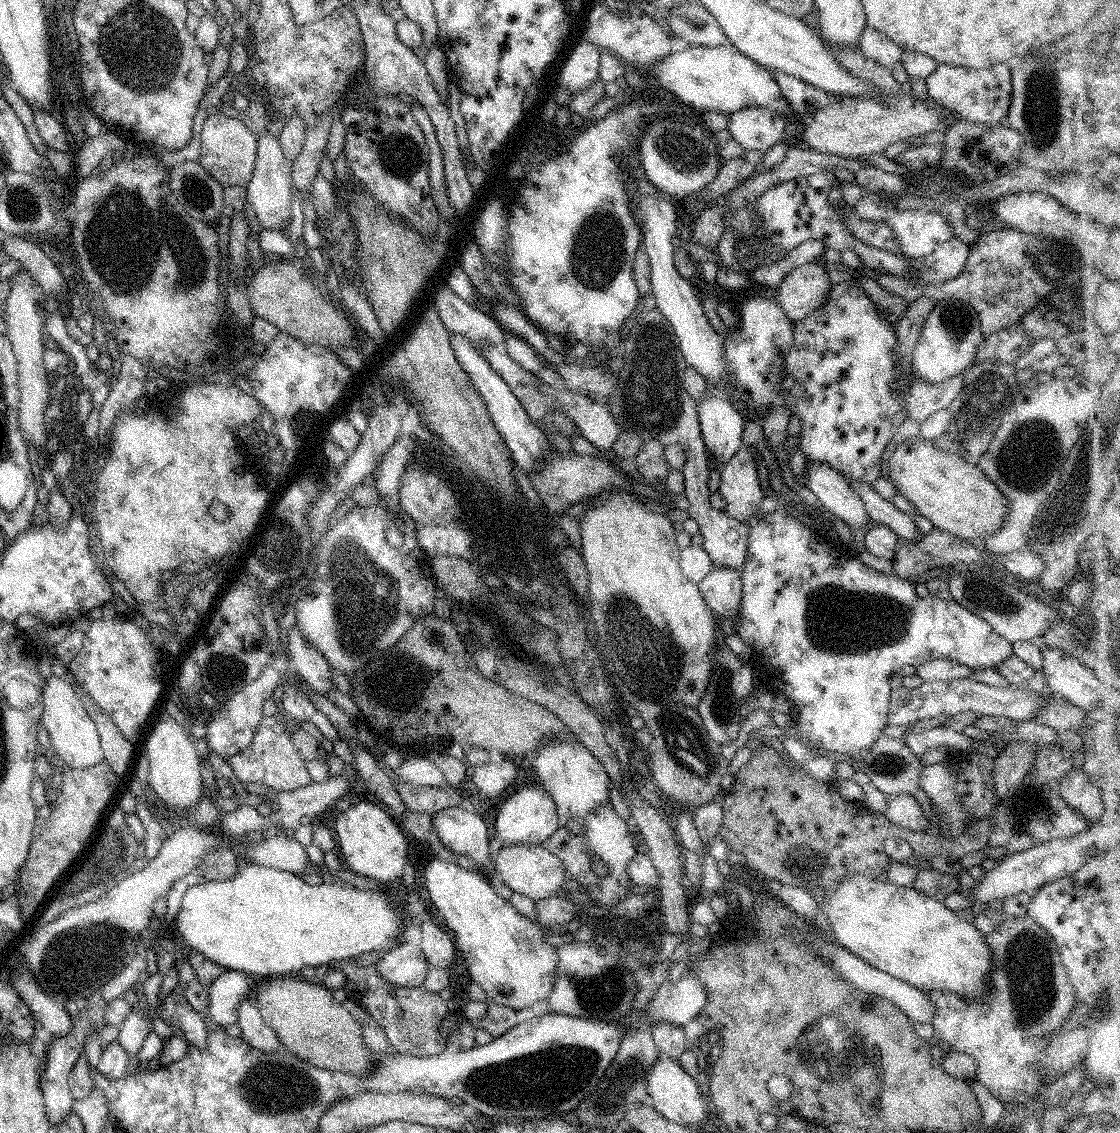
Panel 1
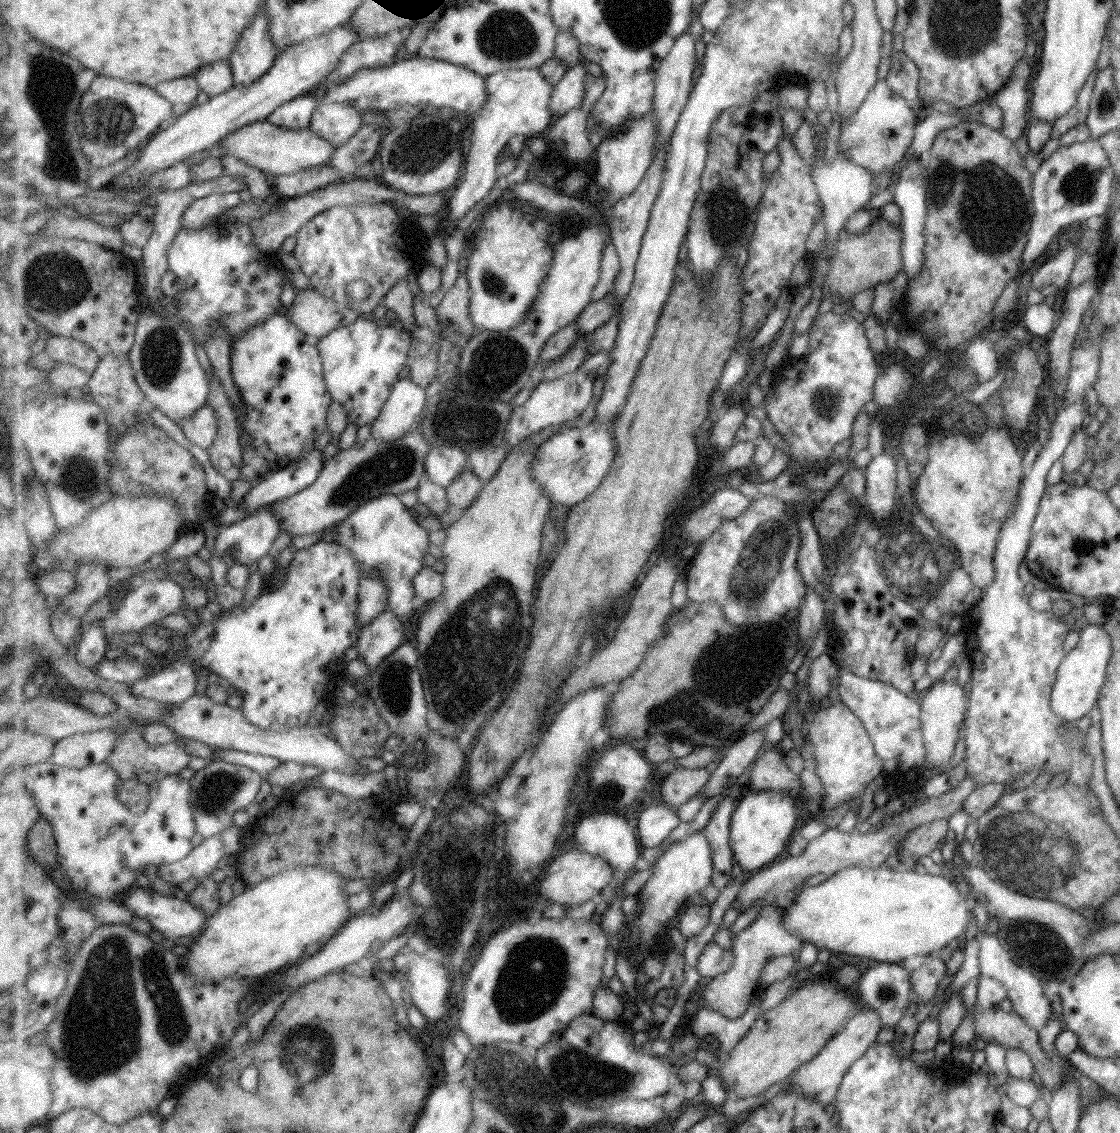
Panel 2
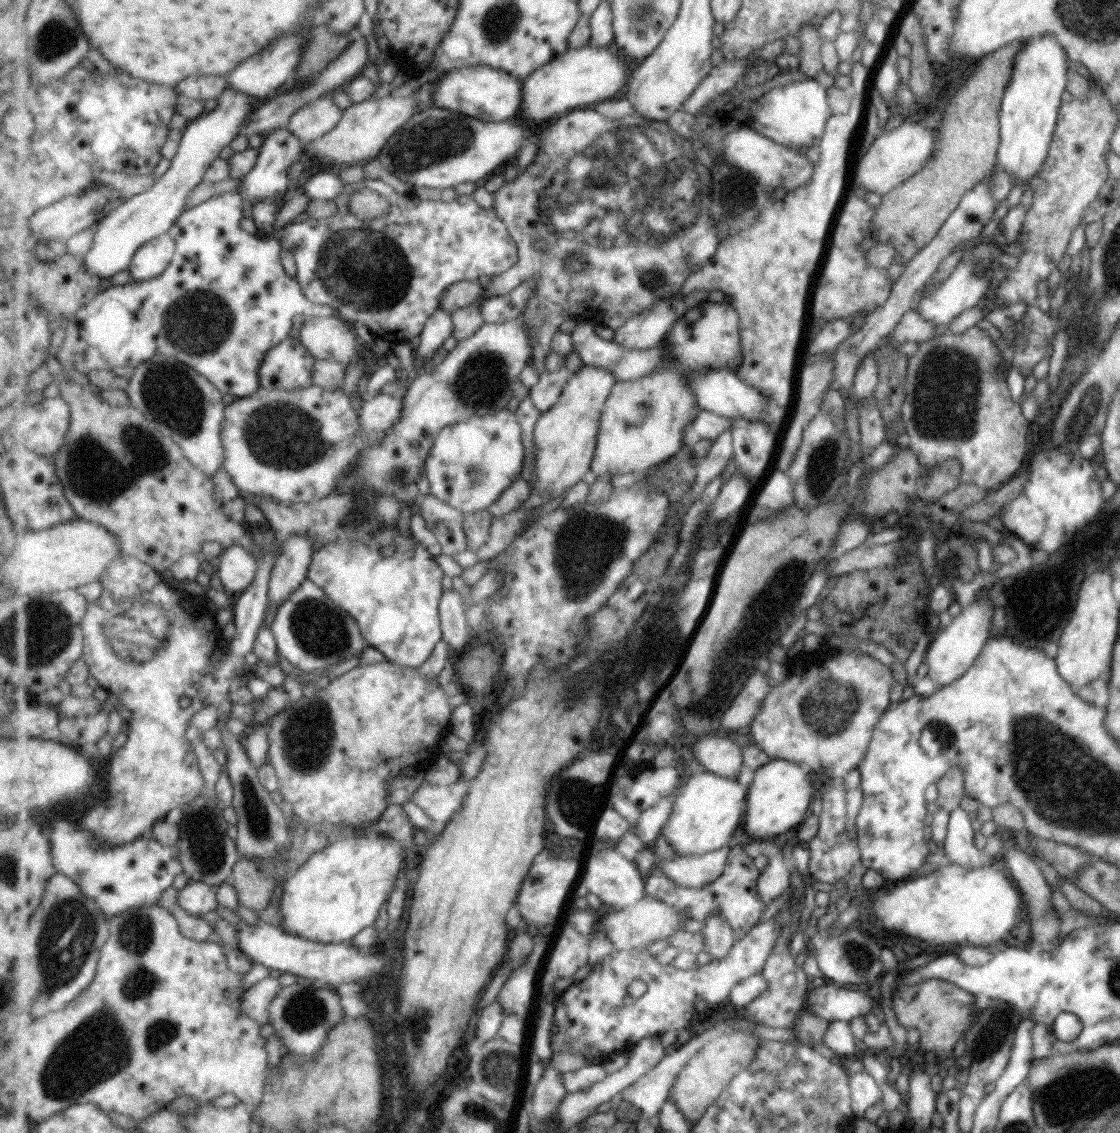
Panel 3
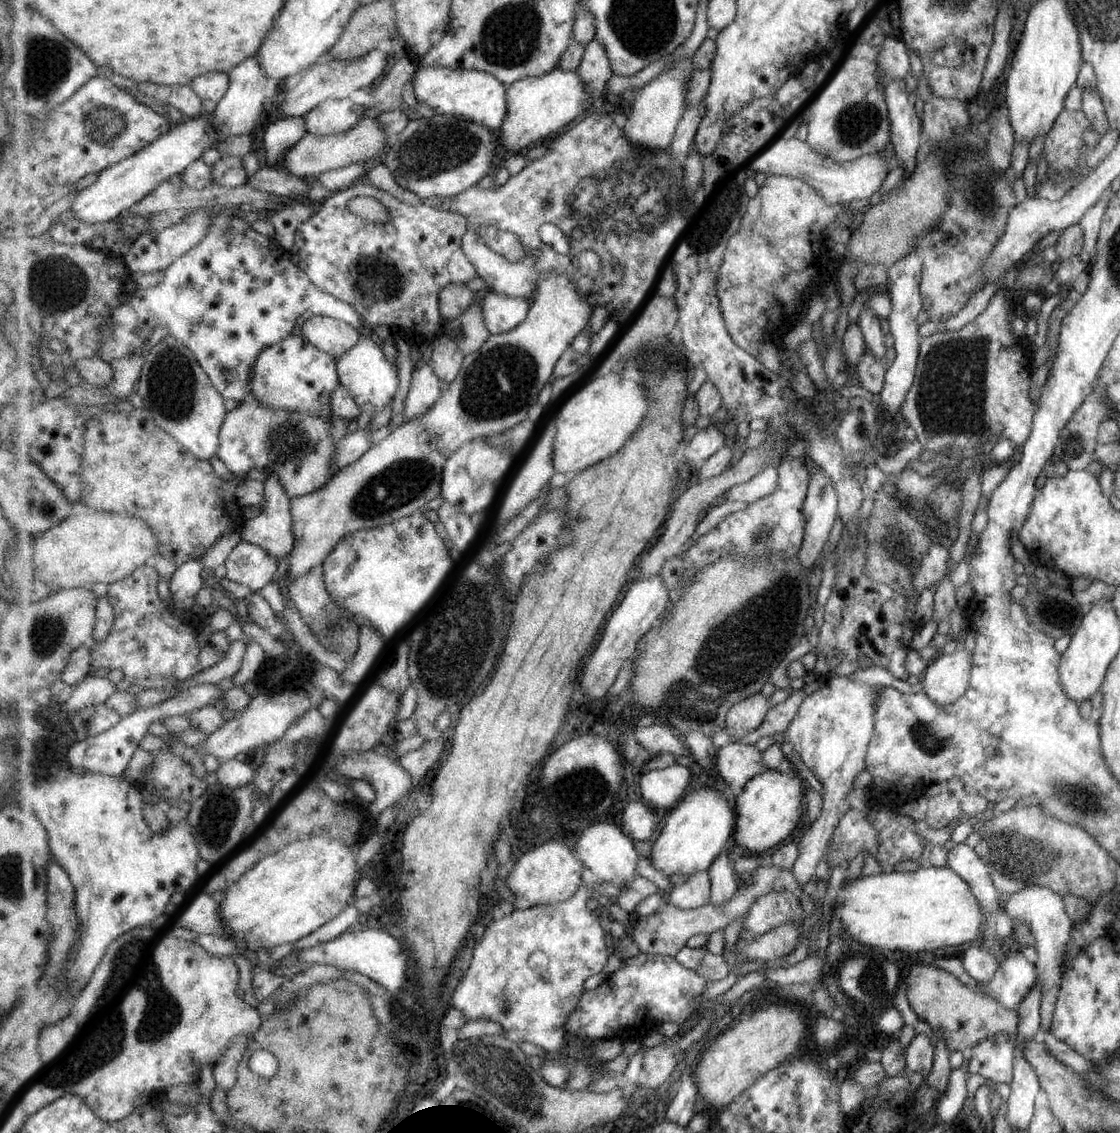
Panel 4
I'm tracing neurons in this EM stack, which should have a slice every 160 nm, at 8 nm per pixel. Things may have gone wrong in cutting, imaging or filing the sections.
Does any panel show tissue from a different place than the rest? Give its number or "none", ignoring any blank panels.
none

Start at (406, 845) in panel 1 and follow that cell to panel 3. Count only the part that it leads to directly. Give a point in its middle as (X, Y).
(779, 797)

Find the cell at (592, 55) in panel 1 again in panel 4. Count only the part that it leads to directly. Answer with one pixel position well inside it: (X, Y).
(540, 106)

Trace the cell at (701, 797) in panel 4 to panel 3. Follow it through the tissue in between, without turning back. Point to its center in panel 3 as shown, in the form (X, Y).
(710, 806)

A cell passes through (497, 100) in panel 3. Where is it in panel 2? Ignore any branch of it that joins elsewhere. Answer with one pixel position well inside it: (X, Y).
(419, 81)

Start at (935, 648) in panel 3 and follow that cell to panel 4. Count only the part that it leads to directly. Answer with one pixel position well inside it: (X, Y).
(944, 681)

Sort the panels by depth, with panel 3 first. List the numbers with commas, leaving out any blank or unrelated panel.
3, 4, 2, 1

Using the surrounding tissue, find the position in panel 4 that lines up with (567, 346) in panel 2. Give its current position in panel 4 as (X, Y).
(582, 358)

